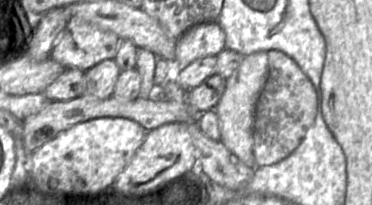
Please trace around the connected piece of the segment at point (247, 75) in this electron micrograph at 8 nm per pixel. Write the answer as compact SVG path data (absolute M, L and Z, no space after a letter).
M258 51L244 56L239 67L226 79L226 88L215 112L219 119L221 142L245 165L256 168L253 154L253 124L256 103L268 74L268 53Z

